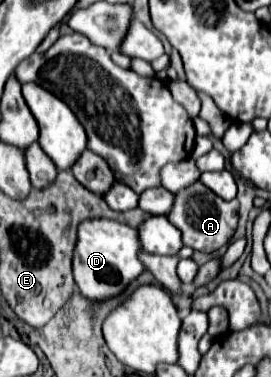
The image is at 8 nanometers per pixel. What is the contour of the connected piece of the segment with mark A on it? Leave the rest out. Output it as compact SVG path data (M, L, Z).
M196 181L174 195L174 205L166 217L174 227L182 231L182 243L186 247L192 247L194 251L202 251L202 253L212 253L230 243L238 225L238 211L238 199L224 201L216 197L206 185Z

